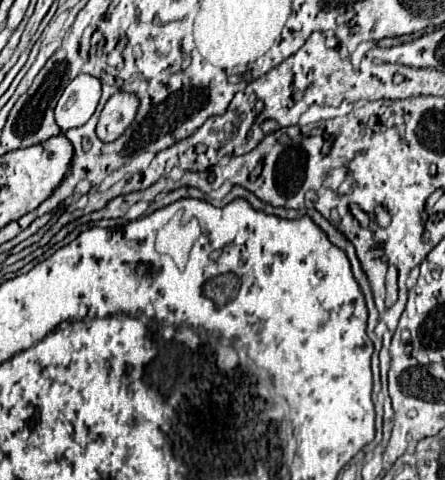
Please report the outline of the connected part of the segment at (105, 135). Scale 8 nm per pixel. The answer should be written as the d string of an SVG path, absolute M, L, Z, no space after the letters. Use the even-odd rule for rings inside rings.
M116 92L104 106L96 134L102 142L114 142L134 120L138 108L138 100L134 94L128 92Z

